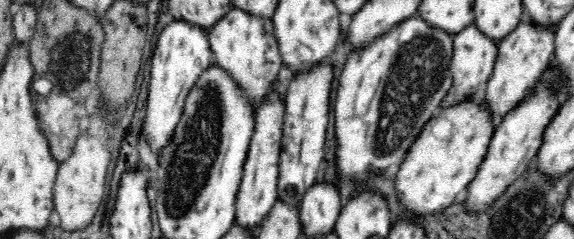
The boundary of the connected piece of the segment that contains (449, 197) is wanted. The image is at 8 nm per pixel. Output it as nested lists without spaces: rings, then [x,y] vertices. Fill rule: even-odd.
[[[473,102],[441,109],[423,126],[394,177],[395,197],[407,213],[413,213],[414,221],[445,213],[462,199],[485,158],[493,132],[483,106]]]

